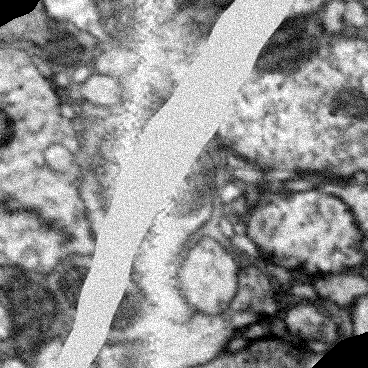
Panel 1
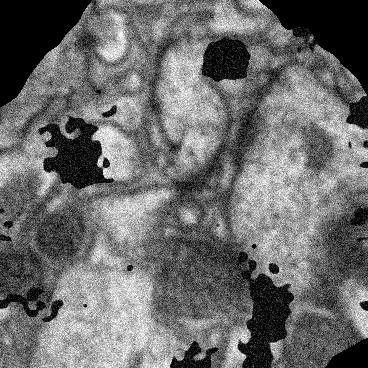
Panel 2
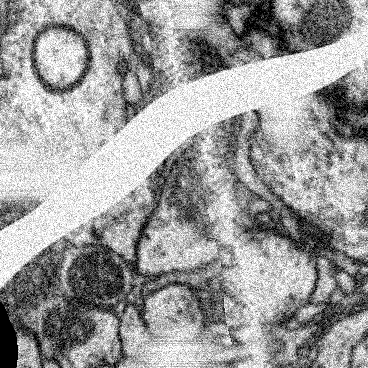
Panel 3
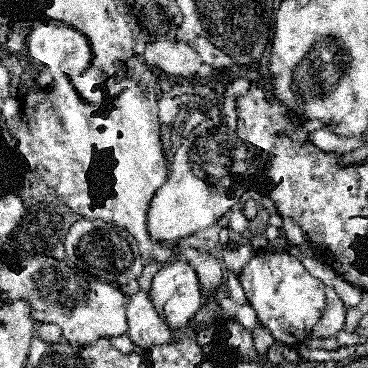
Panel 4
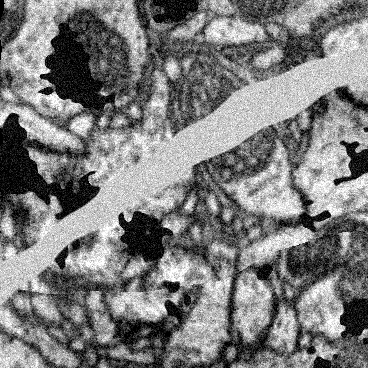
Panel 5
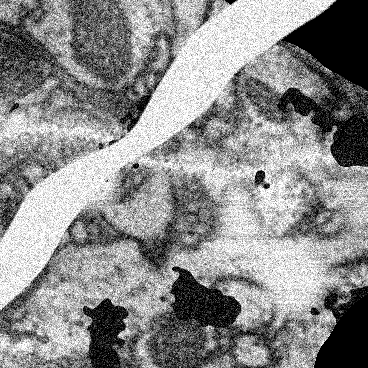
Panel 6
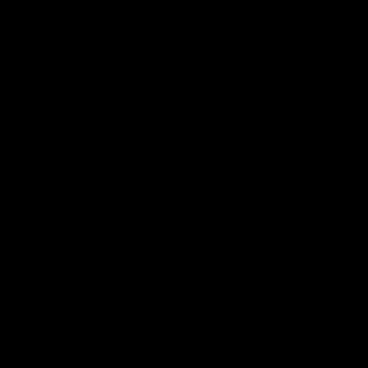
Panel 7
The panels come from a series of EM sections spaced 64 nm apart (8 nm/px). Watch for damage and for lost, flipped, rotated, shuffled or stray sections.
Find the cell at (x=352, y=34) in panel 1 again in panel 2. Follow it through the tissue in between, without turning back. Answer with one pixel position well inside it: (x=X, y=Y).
(x=365, y=198)

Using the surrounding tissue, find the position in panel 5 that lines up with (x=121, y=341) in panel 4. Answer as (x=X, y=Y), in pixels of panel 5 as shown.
(x=300, y=344)

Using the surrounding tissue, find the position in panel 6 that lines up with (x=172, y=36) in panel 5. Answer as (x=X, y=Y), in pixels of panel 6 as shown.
(x=49, y=88)

